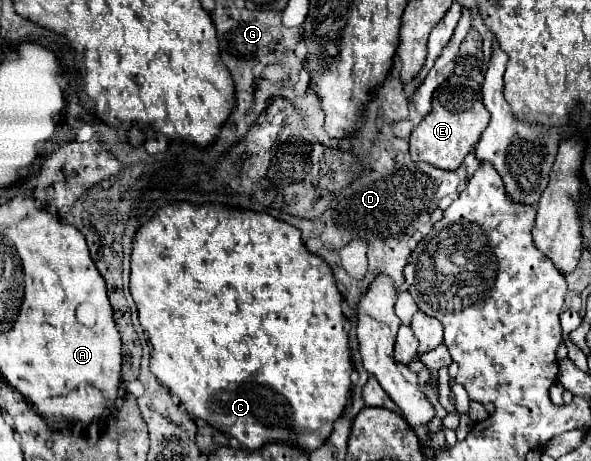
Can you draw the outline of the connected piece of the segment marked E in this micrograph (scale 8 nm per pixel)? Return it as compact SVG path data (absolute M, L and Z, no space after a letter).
M456 76L448 78L432 96L432 110L430 114L412 130L410 134L410 156L414 162L428 162L442 170L456 170L466 154L474 150L482 130L488 124L490 114L482 104L480 84L476 82L476 98L472 90L458 80Z

